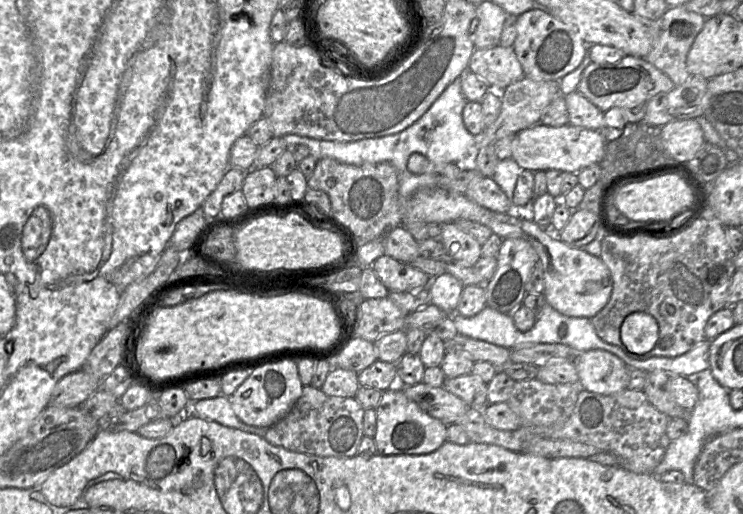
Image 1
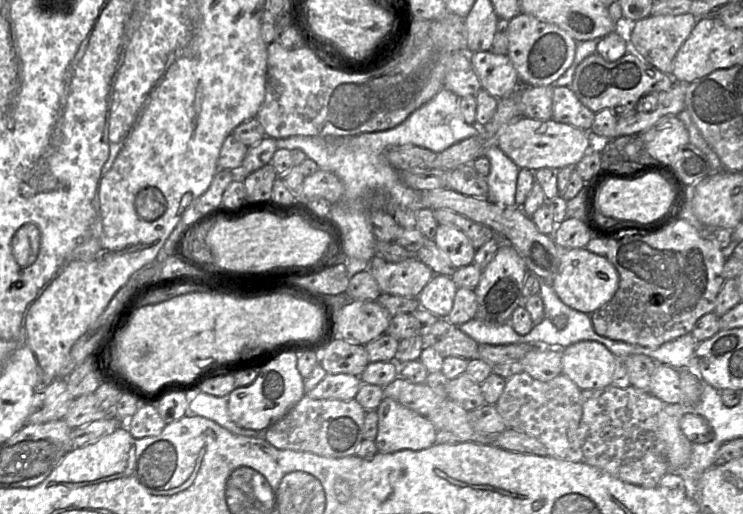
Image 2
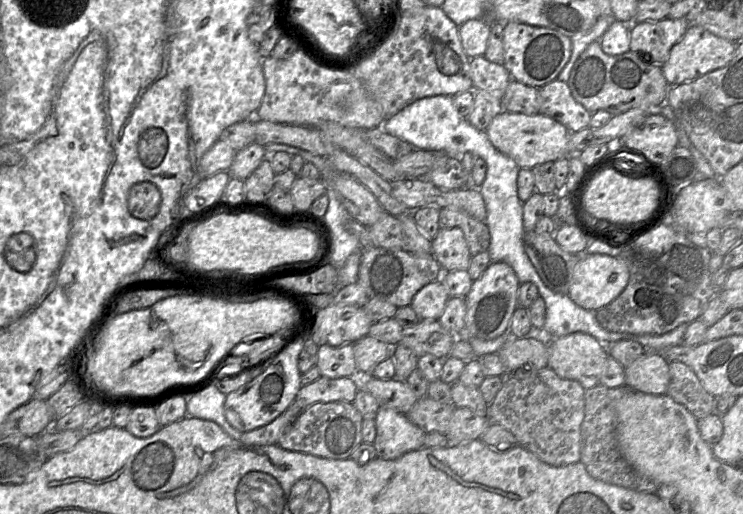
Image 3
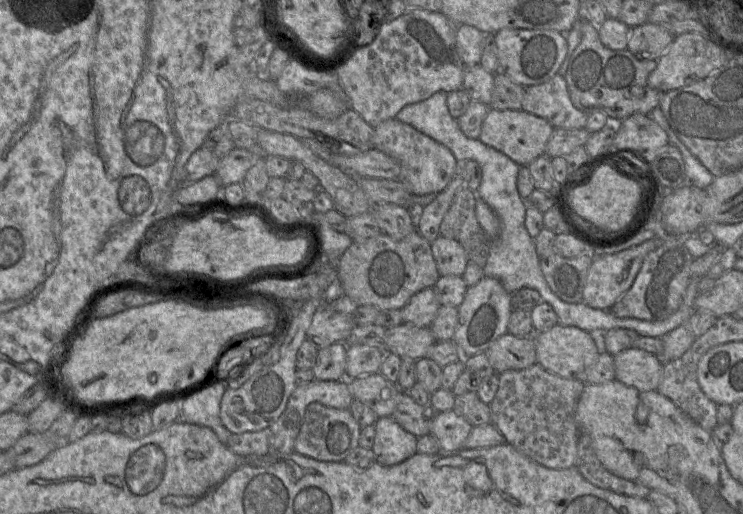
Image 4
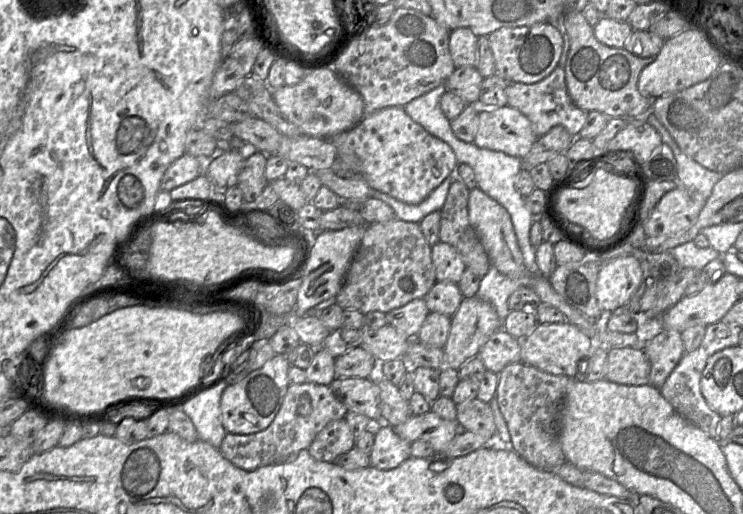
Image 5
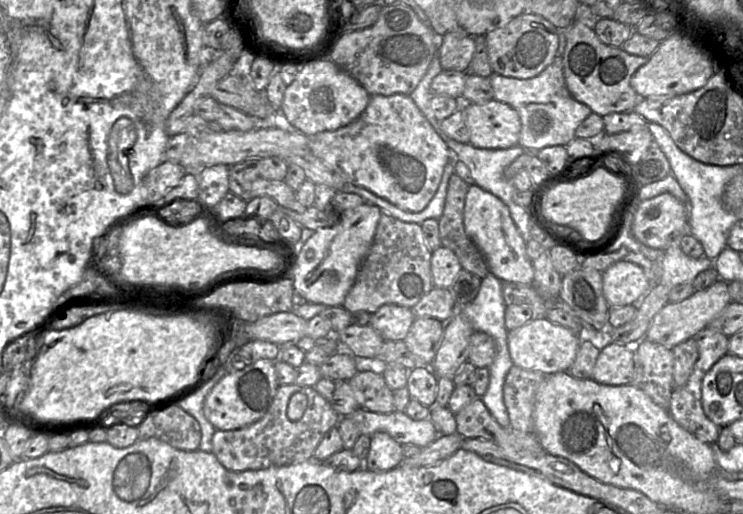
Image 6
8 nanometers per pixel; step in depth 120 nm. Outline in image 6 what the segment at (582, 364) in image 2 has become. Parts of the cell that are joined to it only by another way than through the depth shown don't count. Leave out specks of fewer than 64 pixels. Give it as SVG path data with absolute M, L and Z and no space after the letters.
M536 315L523 326L508 332L508 348L515 366L525 370L554 374L567 372L580 347L580 337L571 330Z

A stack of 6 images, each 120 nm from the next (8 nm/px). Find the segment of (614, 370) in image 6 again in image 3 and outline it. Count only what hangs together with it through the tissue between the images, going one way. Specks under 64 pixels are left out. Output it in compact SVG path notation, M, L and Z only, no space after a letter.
M646 351L624 369L625 385L642 393L664 395L670 383L669 362L658 352Z

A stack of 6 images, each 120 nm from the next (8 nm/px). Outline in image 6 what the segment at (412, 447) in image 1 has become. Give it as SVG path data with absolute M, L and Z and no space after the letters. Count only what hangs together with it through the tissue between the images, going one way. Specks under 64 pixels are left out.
M386 433L371 437L370 451L364 468L373 472L387 472L401 465L404 460L403 446Z

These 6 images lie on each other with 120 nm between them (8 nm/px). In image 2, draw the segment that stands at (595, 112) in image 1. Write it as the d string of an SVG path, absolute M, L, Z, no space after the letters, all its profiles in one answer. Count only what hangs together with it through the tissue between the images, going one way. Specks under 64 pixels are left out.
M569 86L553 87L553 117L555 121L589 132L595 113L587 108Z

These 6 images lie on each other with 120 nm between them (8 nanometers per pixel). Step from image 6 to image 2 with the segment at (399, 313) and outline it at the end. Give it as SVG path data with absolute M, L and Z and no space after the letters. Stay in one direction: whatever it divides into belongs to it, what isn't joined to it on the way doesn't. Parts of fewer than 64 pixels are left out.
M435 274L417 297L421 308L446 319L450 313L458 287L451 276Z

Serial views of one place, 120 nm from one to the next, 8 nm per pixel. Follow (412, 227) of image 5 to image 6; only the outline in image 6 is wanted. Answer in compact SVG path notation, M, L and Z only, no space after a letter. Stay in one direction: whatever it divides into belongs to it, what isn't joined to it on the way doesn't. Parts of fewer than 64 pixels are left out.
M382 213L371 247L342 307L351 314L358 311L373 314L386 304L412 308L434 287L431 273L432 252L420 224L403 222Z

